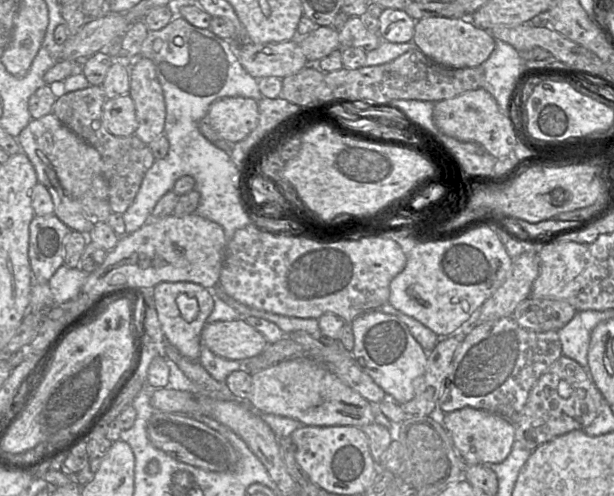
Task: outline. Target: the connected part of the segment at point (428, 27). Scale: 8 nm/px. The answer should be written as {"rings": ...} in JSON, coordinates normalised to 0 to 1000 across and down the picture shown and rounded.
{"rings":[[[700,34],[678,42],[671,85],[707,127],[738,139],[783,133],[808,93],[800,67],[775,54],[764,36]]]}

